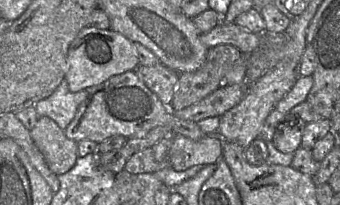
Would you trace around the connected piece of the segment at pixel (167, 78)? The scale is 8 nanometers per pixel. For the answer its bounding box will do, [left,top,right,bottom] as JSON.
[135,63,179,107]

